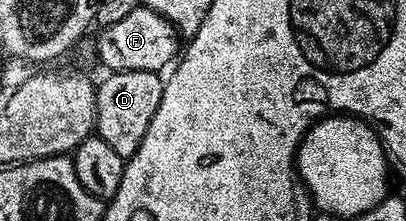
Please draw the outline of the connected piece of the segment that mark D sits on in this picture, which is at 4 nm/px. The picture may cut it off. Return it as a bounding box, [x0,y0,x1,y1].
[95,70,165,158]

